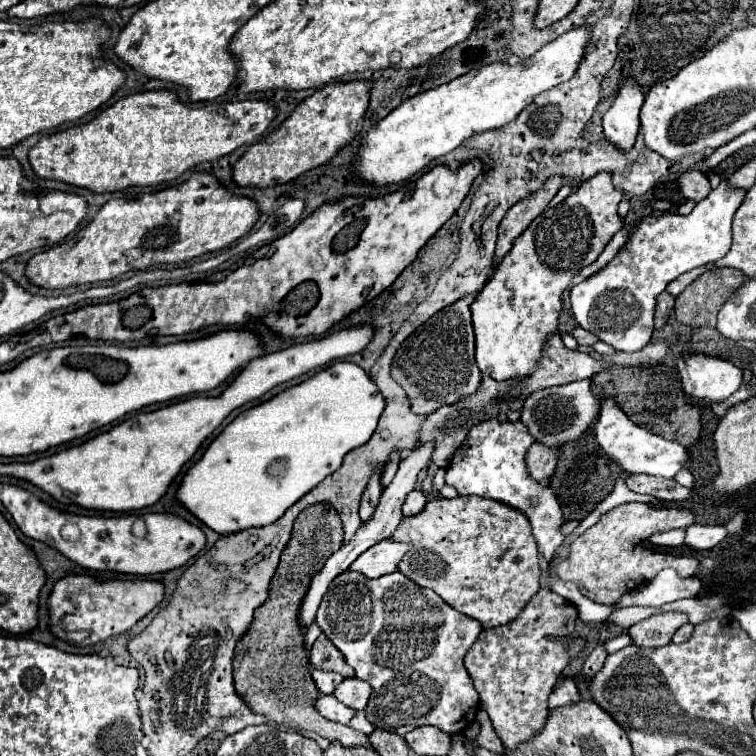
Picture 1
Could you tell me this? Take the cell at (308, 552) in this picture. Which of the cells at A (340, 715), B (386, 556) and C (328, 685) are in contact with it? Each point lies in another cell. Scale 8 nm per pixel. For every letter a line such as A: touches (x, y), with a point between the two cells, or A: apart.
A: touches (323, 715)
B: apart
C: touches (313, 679)

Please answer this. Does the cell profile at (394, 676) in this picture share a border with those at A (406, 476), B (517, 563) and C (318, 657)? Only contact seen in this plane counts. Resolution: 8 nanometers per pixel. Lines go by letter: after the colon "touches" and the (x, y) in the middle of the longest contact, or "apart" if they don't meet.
A: touches (327, 591)
B: touches (440, 597)
C: touches (340, 653)

